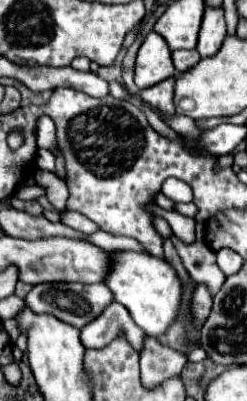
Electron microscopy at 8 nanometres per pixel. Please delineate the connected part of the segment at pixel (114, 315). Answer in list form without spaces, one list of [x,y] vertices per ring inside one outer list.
[[[110,302],[106,310],[80,330],[80,340],[86,348],[102,348],[116,336],[124,336],[136,352],[142,352],[146,332],[140,330],[122,304]]]

